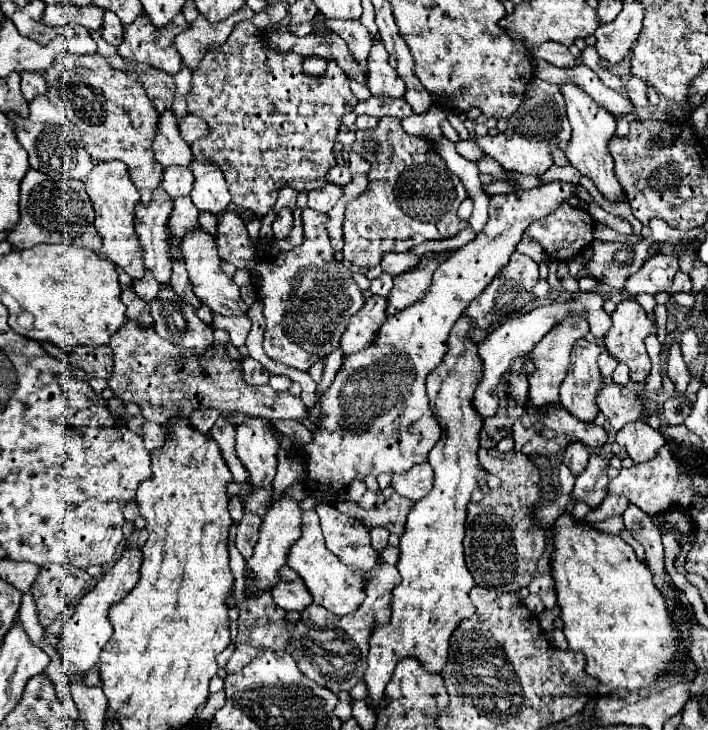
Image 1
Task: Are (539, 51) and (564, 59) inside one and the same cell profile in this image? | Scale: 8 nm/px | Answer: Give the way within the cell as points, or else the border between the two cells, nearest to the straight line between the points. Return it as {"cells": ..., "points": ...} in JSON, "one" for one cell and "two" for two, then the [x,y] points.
{"cells":"one","points":[[552,57]]}

